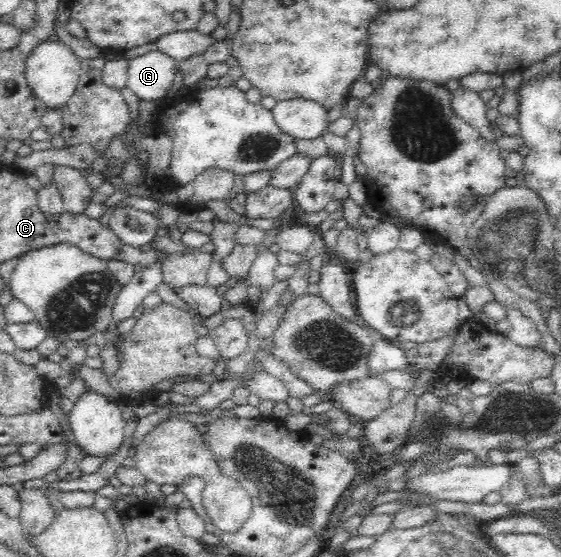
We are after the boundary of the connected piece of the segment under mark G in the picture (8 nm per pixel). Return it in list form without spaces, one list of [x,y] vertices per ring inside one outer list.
[[[157,50],[128,60],[126,87],[140,101],[154,101],[168,98],[176,89],[175,62]]]

